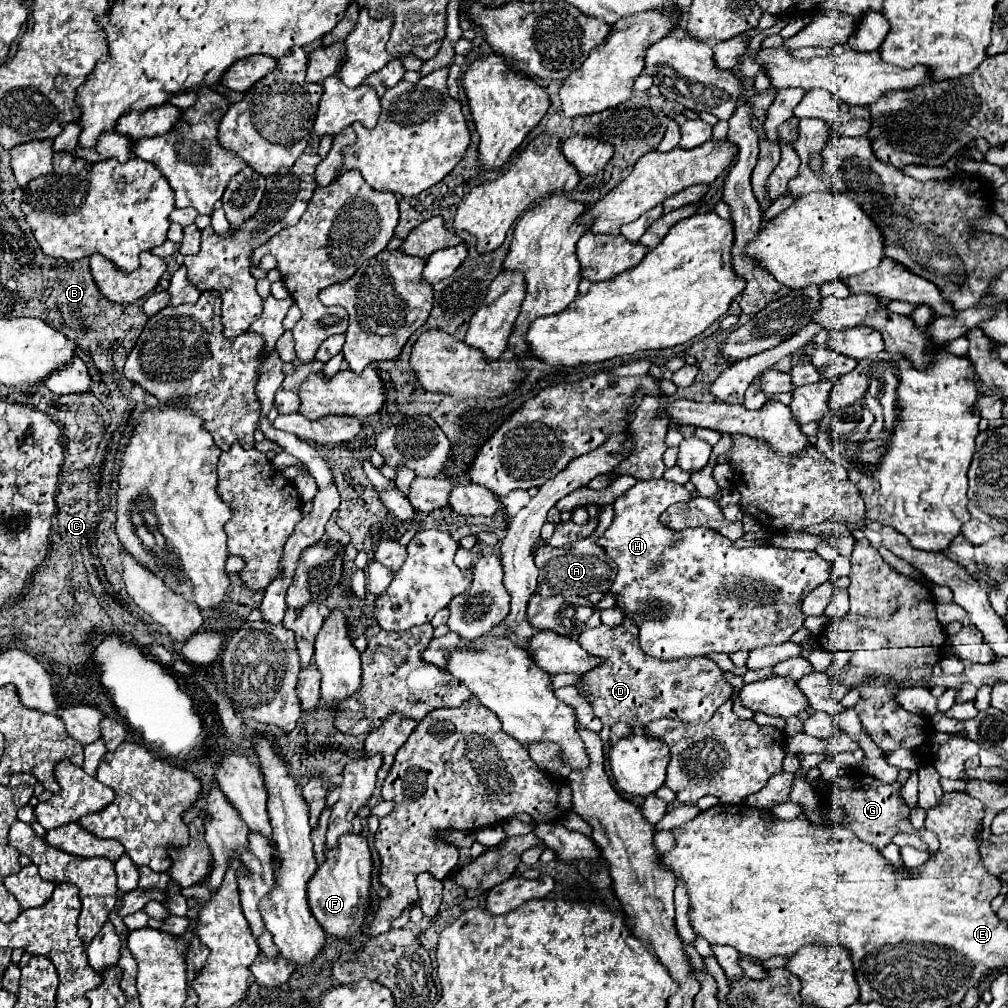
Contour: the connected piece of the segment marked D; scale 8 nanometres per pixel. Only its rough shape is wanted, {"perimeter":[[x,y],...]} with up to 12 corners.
{"perimeter":[[587,629],[577,691],[607,727],[709,721],[735,691],[709,657],[647,657],[639,629]]}

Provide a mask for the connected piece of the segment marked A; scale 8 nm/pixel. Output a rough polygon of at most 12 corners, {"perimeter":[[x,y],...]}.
{"perimeter":[[613,505],[593,535],[561,549],[539,547],[539,593],[589,597],[607,593],[615,565],[597,539]]}

